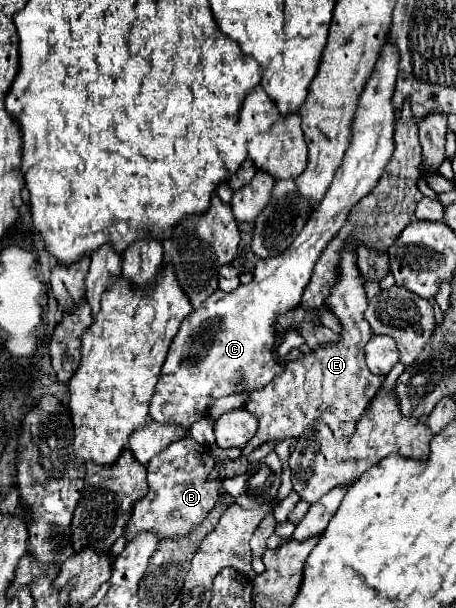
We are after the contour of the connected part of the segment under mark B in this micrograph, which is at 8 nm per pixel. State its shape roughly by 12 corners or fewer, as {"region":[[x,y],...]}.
{"region":[[186,436],[146,464],[124,528],[184,536],[214,508],[210,448]]}

